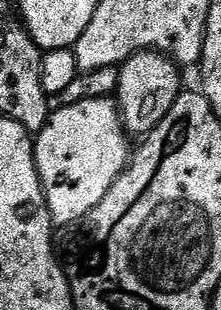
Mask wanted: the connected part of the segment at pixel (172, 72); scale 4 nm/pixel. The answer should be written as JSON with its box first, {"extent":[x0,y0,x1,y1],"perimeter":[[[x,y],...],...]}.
{"extent":[116,52,184,138],"perimeter":[[[137,52],[132,54],[118,68],[118,91],[116,103],[122,118],[122,127],[131,137],[145,138],[149,136],[160,122],[172,110],[178,101],[178,95],[184,91],[179,65],[175,64],[163,52]]]}

